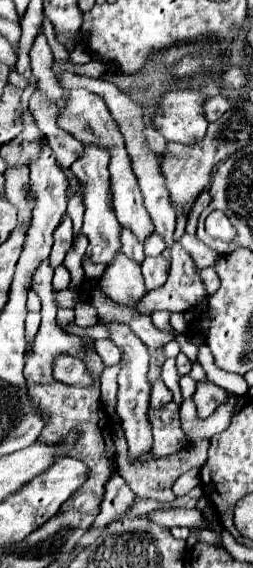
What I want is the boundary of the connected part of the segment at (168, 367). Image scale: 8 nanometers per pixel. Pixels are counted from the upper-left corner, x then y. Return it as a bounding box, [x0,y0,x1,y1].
[161,358,183,404]

